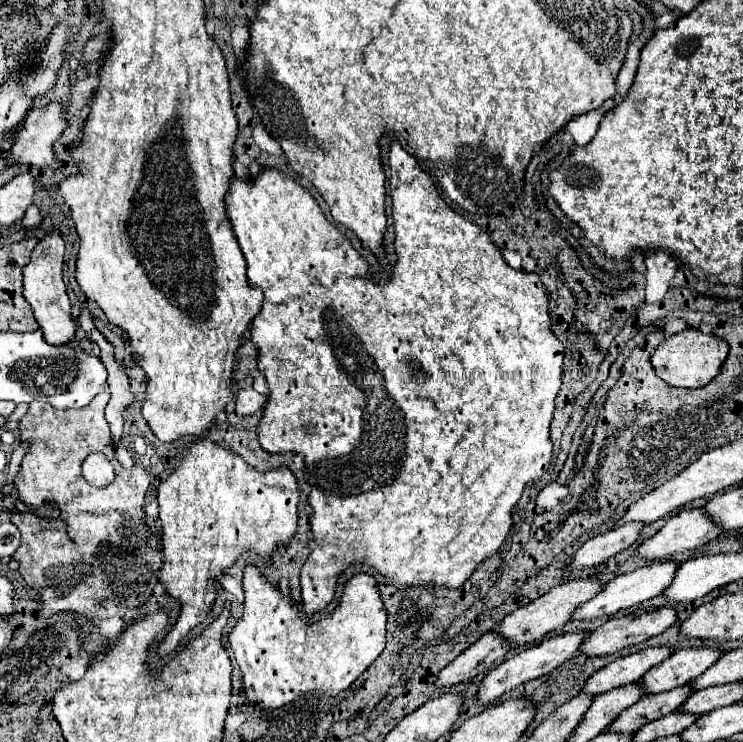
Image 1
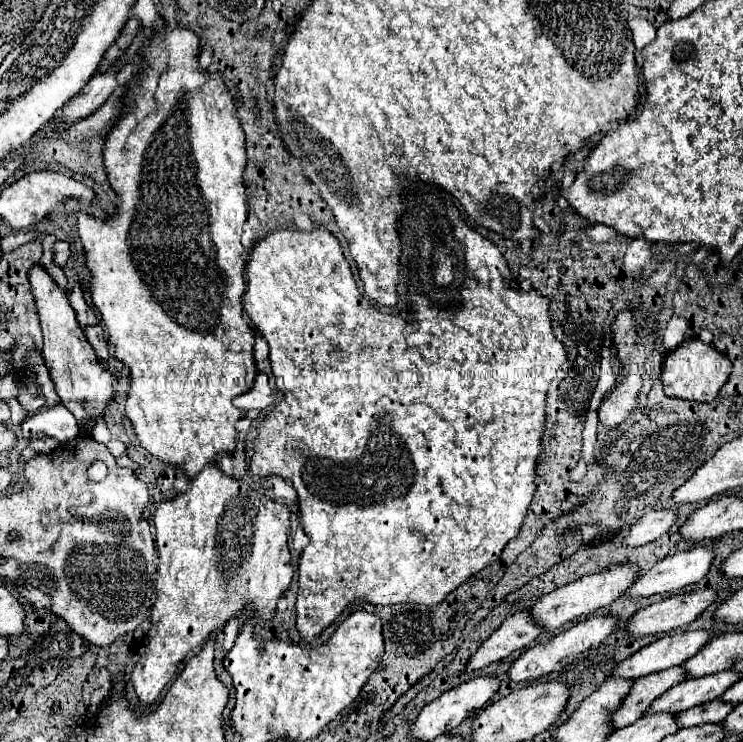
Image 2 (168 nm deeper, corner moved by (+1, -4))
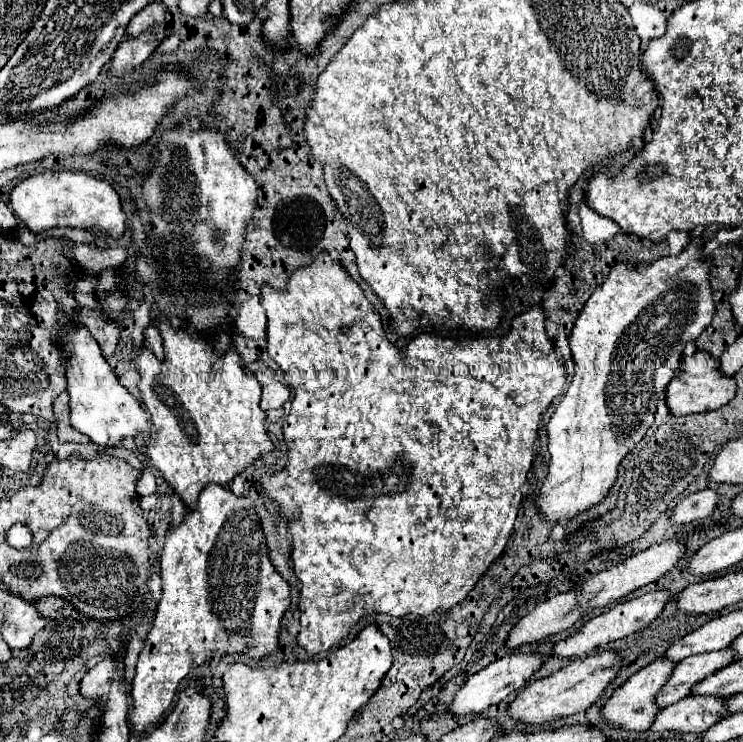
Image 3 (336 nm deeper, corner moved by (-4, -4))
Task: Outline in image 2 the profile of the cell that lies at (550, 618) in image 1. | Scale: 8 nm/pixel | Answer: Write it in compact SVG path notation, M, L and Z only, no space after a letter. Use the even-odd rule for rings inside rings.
M613 565L613 569L607 569L605 573L581 577L573 583L567 583L565 587L551 591L549 595L543 595L539 601L535 601L535 605L531 607L531 617L533 617L533 621L537 621L537 625L545 633L553 633L567 623L573 623L581 617L595 613L601 607L607 607L611 601L615 601L633 583L635 577L637 577L635 565Z

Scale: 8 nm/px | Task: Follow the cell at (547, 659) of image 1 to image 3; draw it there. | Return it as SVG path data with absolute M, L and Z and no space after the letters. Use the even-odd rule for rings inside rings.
M650 591L650 593L644 593L640 597L634 597L634 599L628 599L628 601L620 601L610 611L588 619L586 625L576 635L572 635L572 637L568 637L564 641L558 641L554 645L554 649L552 649L552 653L556 657L568 657L568 659L572 659L576 655L580 655L580 657L590 655L596 647L602 647L602 645L606 645L610 641L616 641L616 639L622 639L622 637L626 637L630 633L636 633L636 631L644 629L646 625L650 625L662 613L664 605L668 601L672 601L672 599L674 599L672 591Z

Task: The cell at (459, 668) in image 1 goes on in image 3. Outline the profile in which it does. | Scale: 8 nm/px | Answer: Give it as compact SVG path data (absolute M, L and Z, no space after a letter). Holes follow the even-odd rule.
M566 591L536 605L536 609L522 617L518 625L512 629L506 647L518 649L520 645L536 643L544 637L570 629L578 619L586 615L580 611L576 597L578 597L576 591Z

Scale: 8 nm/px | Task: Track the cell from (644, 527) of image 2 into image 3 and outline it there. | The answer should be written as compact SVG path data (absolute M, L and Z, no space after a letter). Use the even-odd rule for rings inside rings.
M702 489L702 491L696 491L692 495L688 495L674 511L672 515L672 523L692 523L696 519L704 519L704 517L710 517L716 507L720 503L720 491L718 489Z

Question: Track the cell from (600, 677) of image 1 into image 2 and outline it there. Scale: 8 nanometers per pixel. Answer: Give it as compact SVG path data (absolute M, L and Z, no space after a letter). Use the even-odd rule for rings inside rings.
M685 631L685 633L665 635L663 639L653 641L651 645L633 653L629 659L621 661L613 669L611 677L639 679L643 675L681 665L683 661L693 657L701 649L701 645L709 641L709 637L711 635L707 631Z

